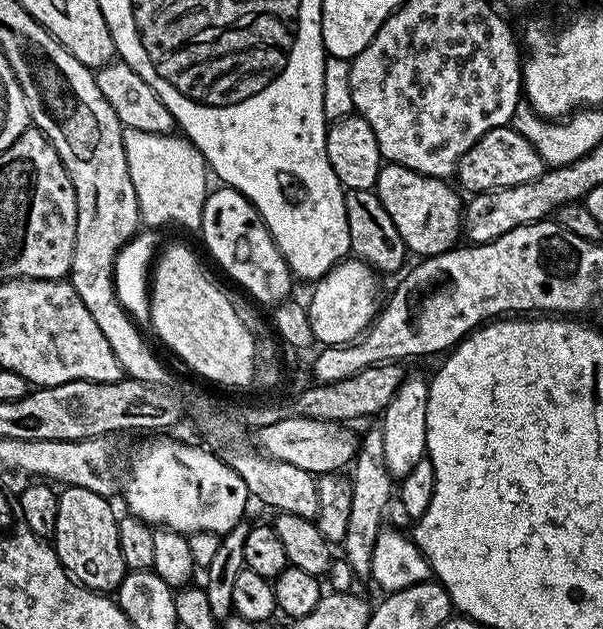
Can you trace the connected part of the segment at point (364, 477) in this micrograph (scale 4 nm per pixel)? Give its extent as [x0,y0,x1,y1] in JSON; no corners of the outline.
[343,429,395,580]

